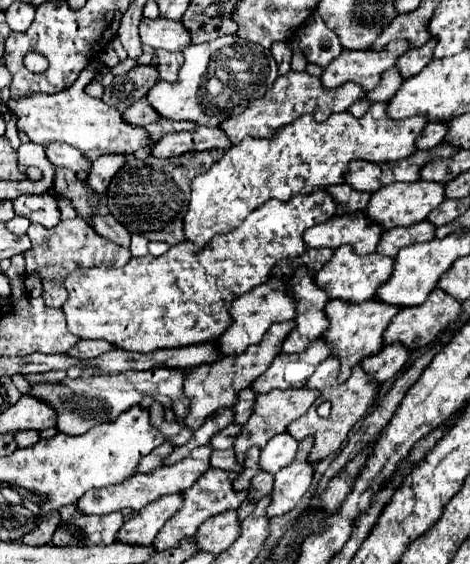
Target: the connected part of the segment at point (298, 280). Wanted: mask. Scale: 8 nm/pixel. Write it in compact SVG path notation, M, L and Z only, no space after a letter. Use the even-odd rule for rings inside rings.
M300 265L294 271L286 287L288 291L292 291L296 299L296 317L294 317L296 327L284 339L282 353L292 355L306 349L312 341L316 341L324 333L328 321L322 309L328 303L328 297L322 295L320 289L314 289L314 275L308 273L304 265Z

